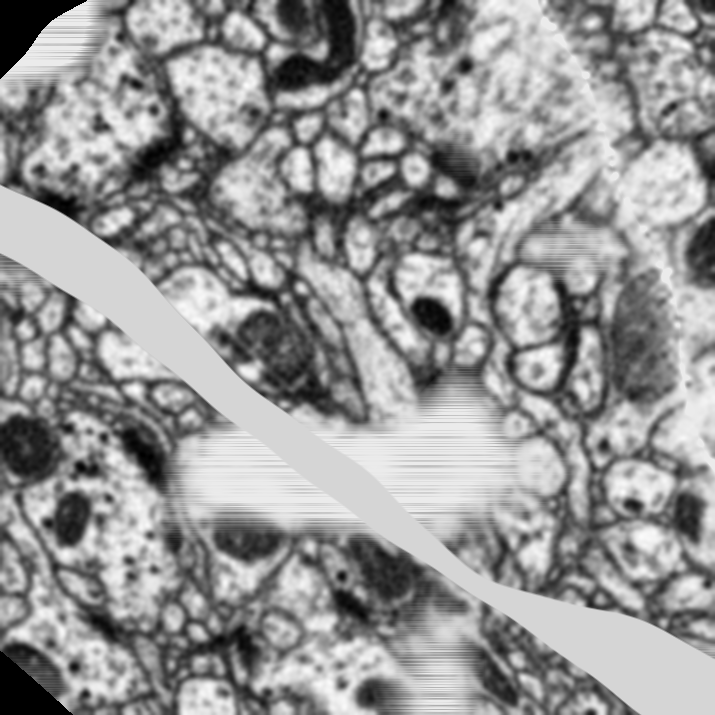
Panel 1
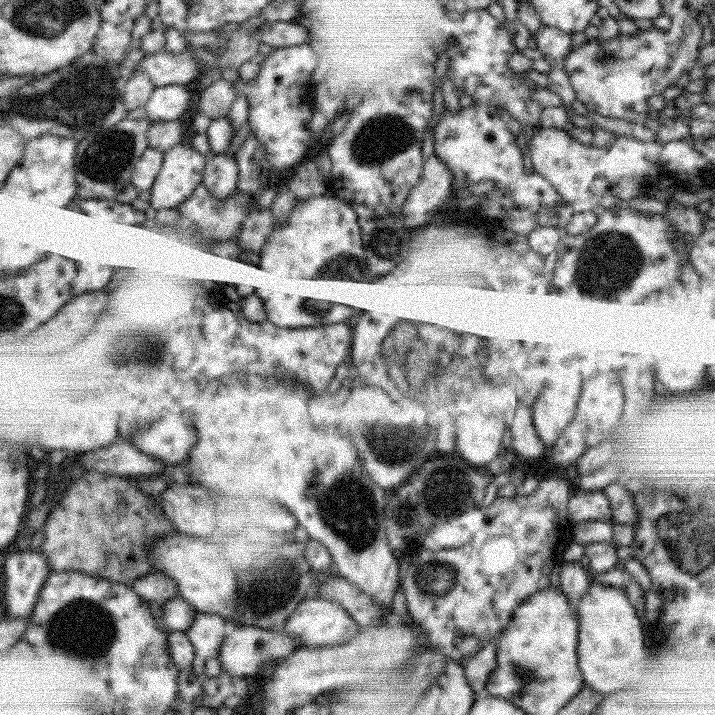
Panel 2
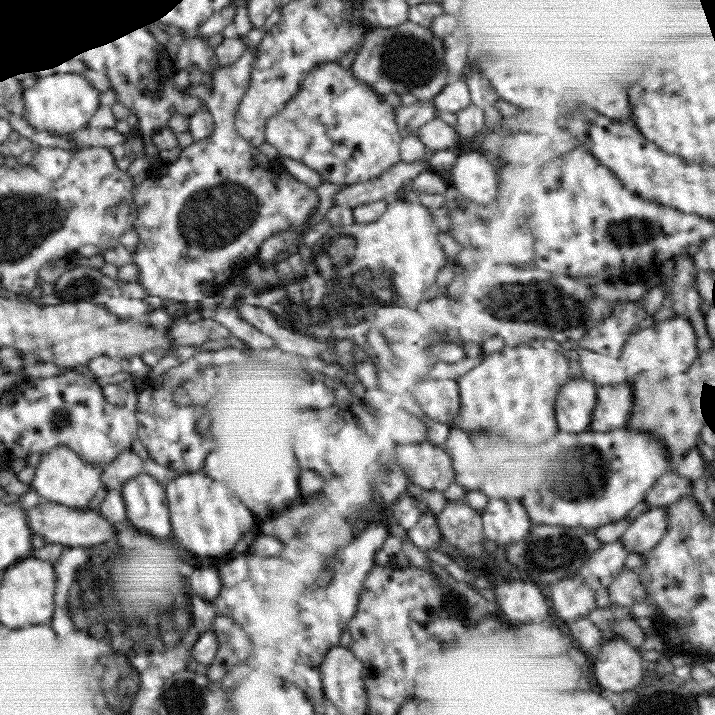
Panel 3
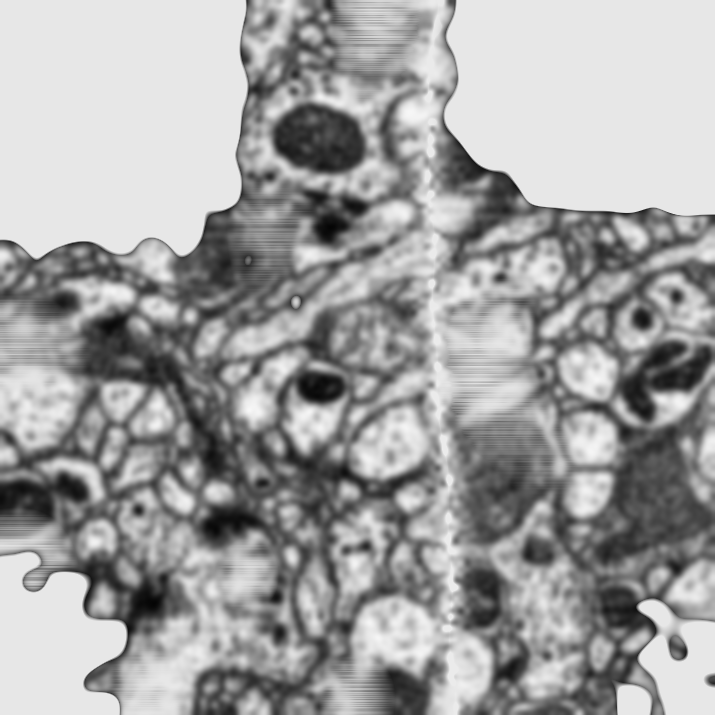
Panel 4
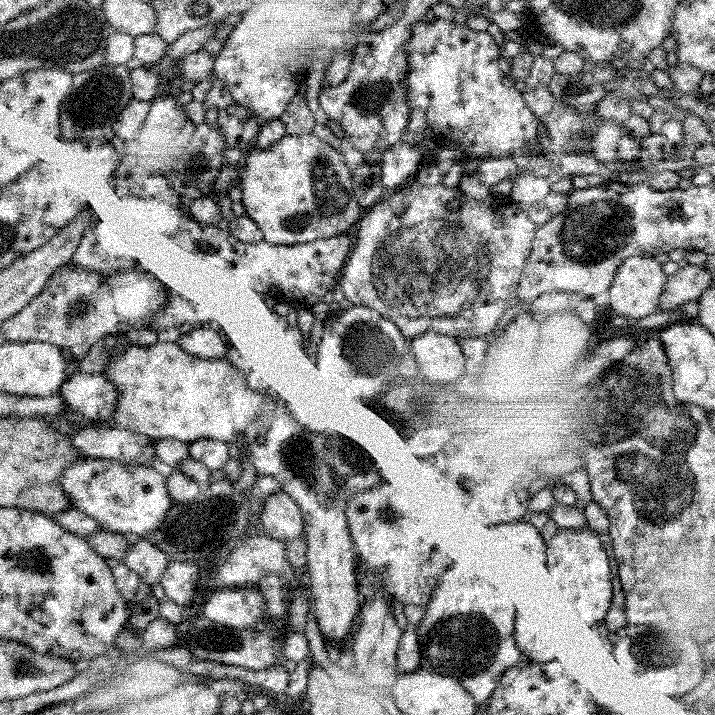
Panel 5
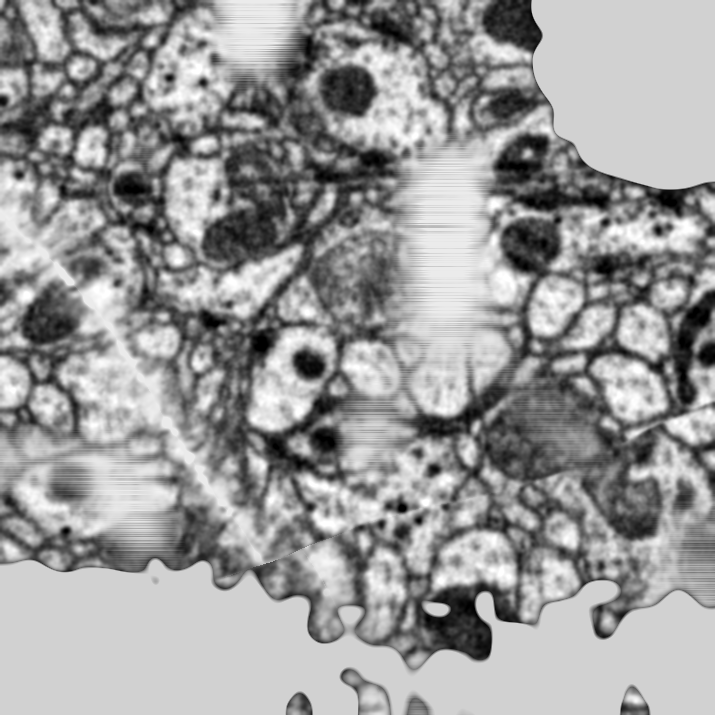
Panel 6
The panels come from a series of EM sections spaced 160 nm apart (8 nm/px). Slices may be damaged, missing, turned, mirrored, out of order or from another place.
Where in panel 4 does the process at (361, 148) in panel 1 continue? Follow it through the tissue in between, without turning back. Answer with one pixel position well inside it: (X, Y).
(178, 499)

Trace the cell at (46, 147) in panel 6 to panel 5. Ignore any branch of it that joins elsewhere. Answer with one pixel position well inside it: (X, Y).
(128, 126)

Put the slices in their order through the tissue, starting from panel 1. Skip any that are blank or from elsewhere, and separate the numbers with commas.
1, 4, 3, 6, 5, 2

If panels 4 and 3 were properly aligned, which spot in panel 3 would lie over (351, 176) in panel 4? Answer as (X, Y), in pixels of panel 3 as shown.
(205, 253)

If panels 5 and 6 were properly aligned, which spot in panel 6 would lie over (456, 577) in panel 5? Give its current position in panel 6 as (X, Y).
(462, 558)

